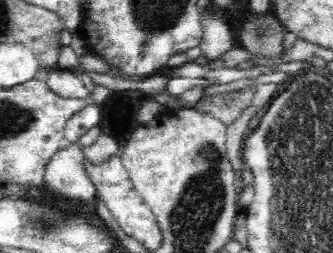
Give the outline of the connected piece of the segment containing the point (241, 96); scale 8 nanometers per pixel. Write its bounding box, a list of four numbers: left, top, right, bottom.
[191,86,255,127]

